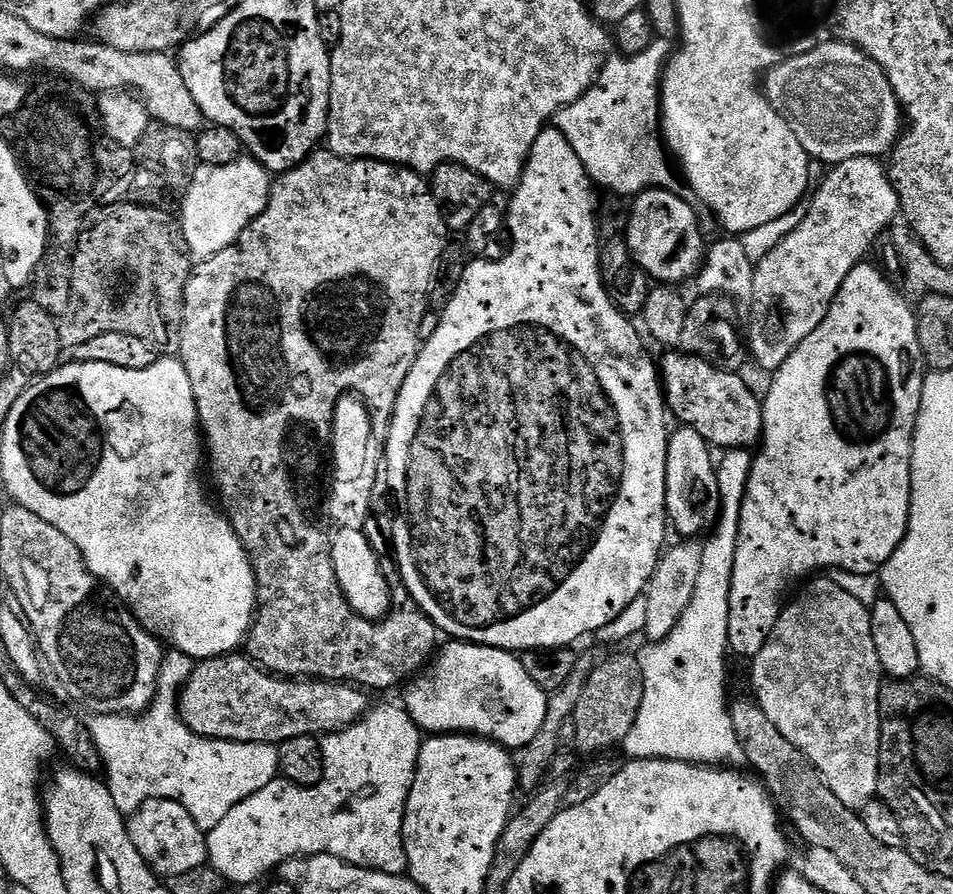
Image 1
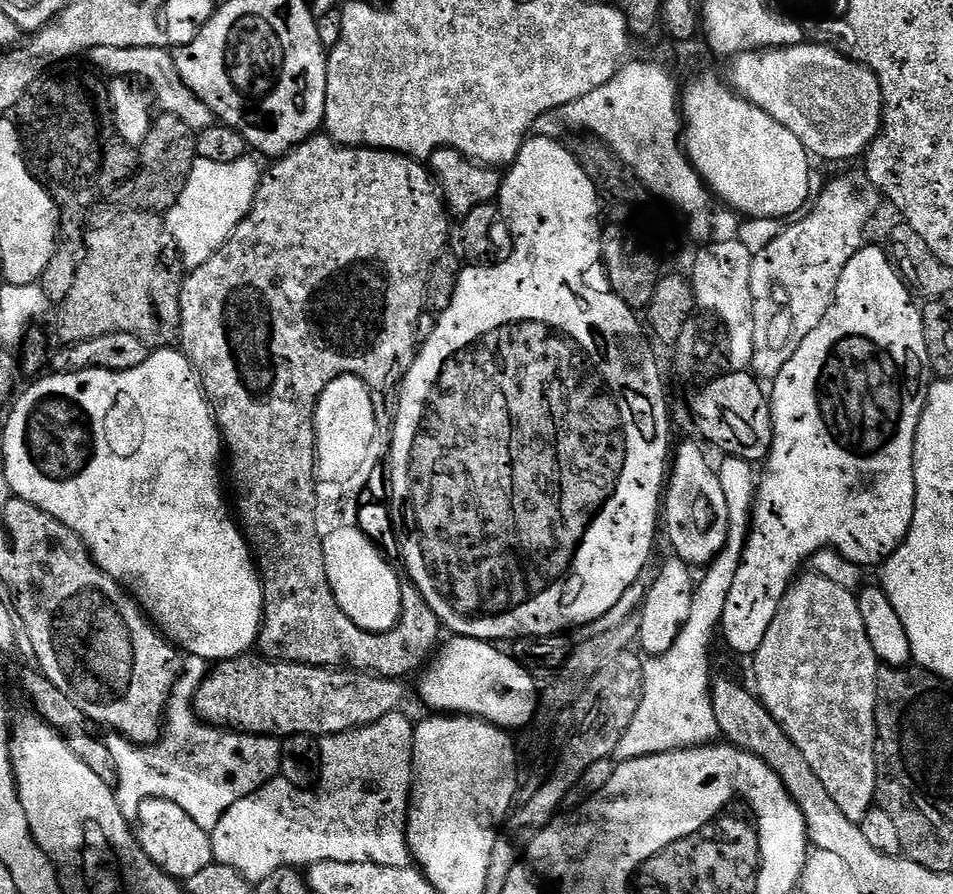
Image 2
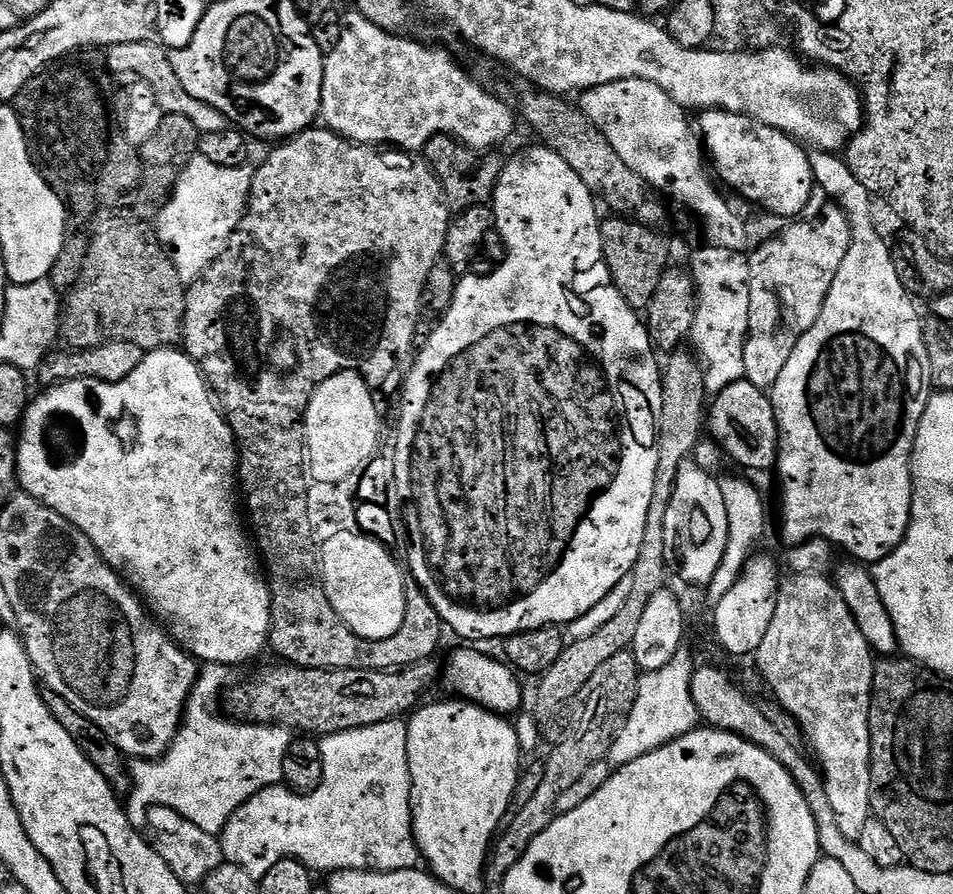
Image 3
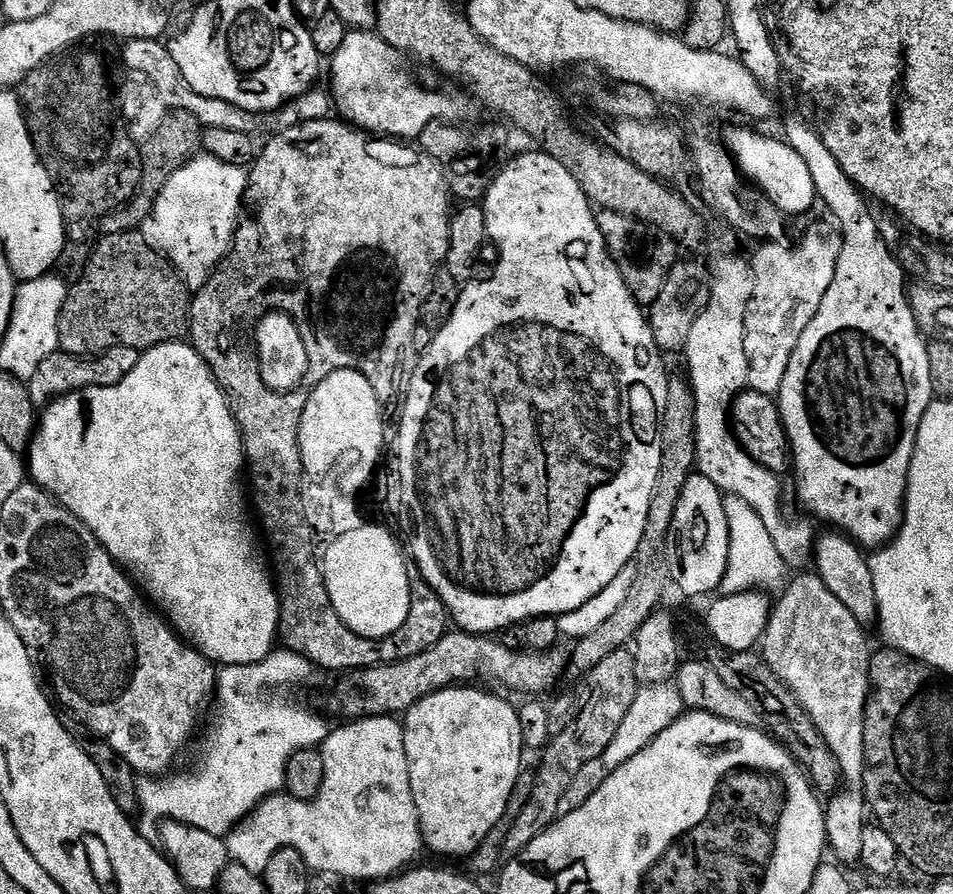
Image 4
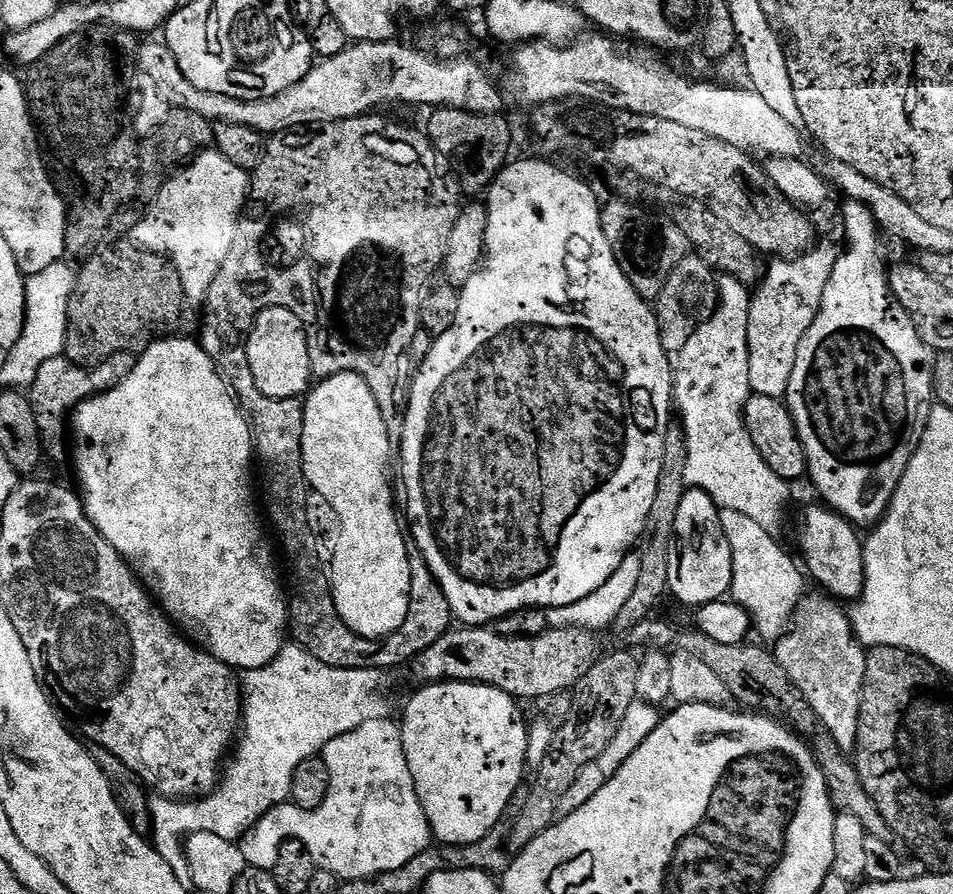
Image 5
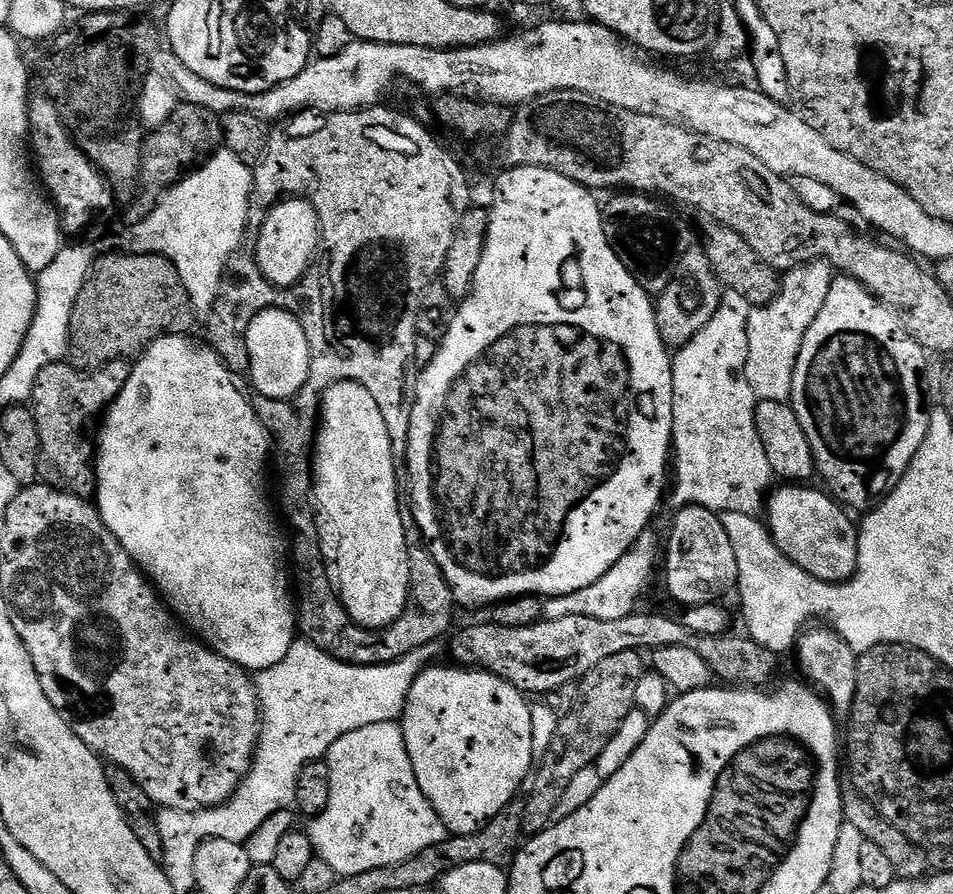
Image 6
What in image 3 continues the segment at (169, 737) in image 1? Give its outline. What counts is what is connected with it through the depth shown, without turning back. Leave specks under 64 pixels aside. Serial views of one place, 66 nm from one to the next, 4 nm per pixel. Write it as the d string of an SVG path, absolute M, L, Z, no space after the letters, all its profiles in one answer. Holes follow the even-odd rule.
M204 664L199 669L192 693L188 695L184 719L180 721L180 729L176 731L176 737L168 751L158 760L131 761L132 792L126 798L126 811L133 828L147 829L151 808L169 808L182 814L182 818L194 822L194 826L206 830L206 834L219 837L233 814L250 798L254 798L254 794L264 788L277 787L283 781L282 762L286 758L286 750L292 745L293 733L279 724L237 722L221 715L218 701L229 687L228 672L230 668L227 664Z

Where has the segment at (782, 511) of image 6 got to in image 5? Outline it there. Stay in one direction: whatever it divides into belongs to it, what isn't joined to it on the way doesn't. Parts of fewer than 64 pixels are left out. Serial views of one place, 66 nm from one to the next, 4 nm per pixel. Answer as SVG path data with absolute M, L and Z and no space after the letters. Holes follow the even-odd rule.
M827 506L819 507L806 509L804 517L800 520L800 552L804 555L804 560L802 559L803 567L811 579L813 576L824 587L821 589L827 595L840 602L845 602L844 600L855 602L860 599L861 594L864 592L864 545L862 536L856 533L859 531L849 520L839 516Z

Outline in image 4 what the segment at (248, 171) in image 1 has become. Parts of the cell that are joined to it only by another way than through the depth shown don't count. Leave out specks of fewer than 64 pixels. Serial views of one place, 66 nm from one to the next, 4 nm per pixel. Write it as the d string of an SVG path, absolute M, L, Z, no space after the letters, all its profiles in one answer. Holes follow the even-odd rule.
M201 154L166 182L156 199L156 205L147 217L146 243L172 265L187 284L189 293L199 292L232 247L246 189L248 172L245 169L226 166L226 162L218 162L218 158Z

